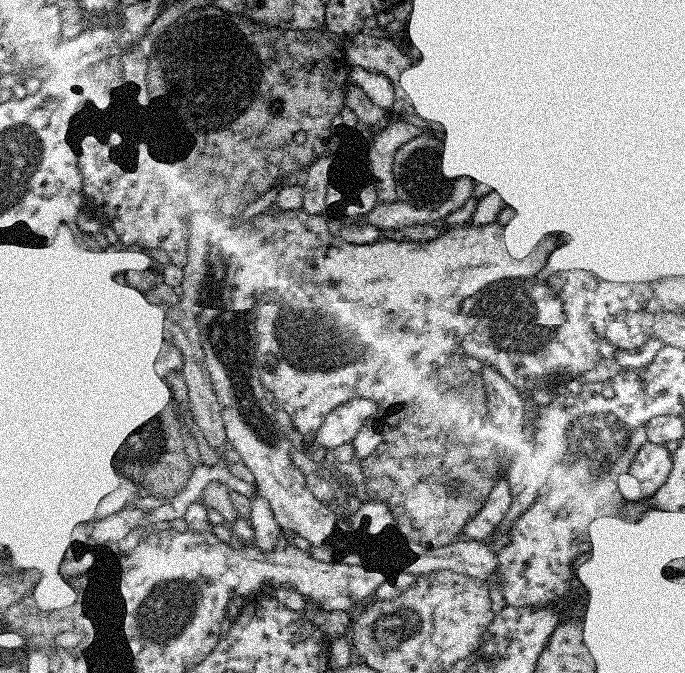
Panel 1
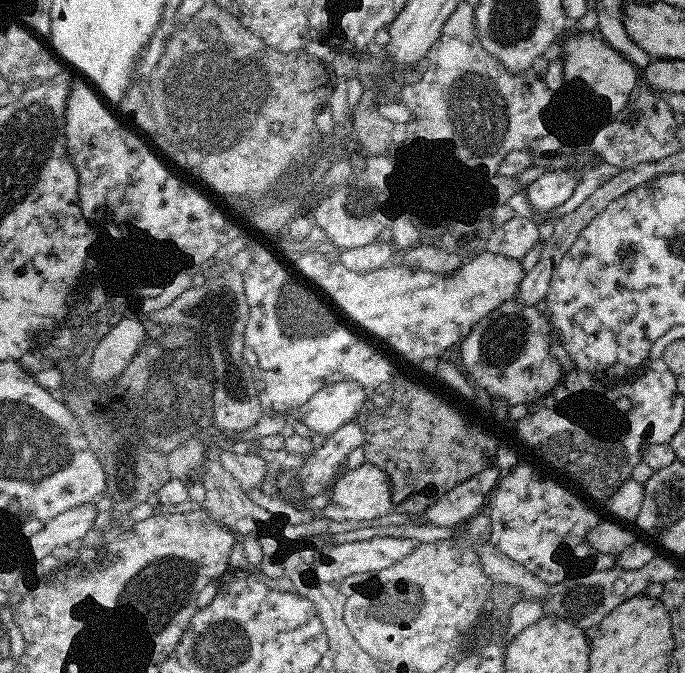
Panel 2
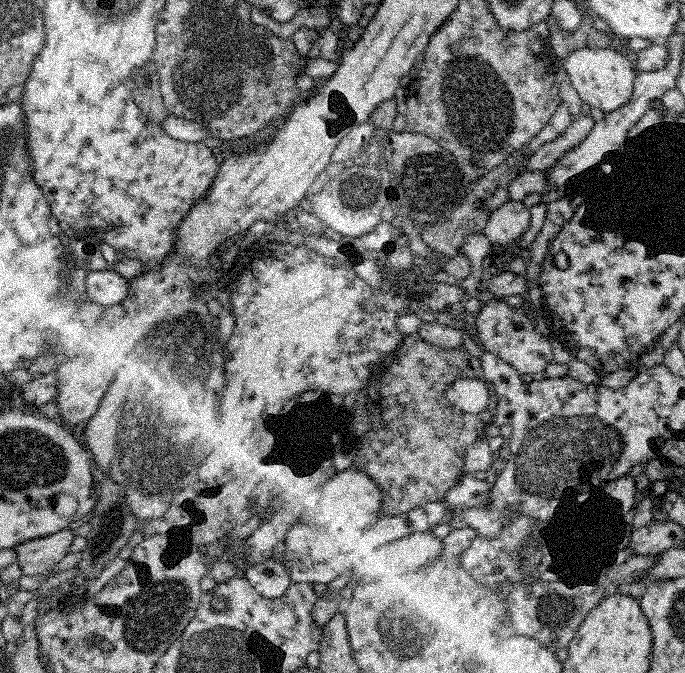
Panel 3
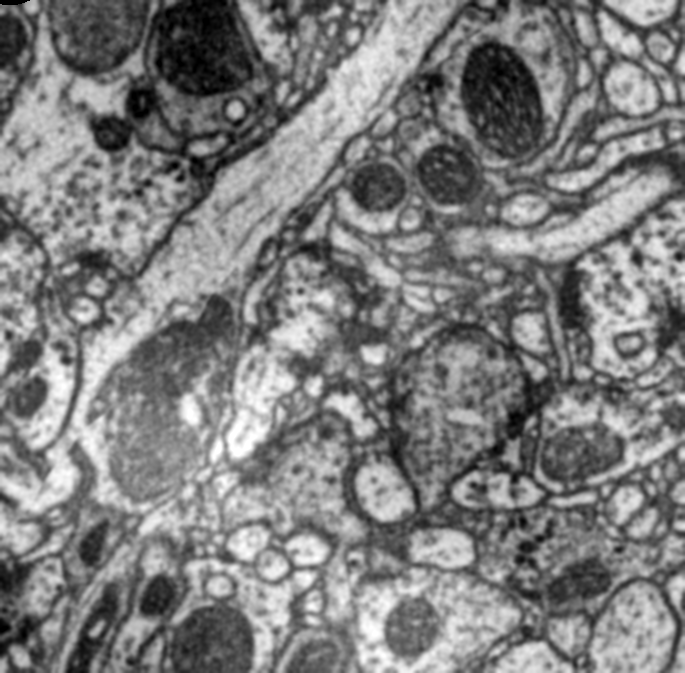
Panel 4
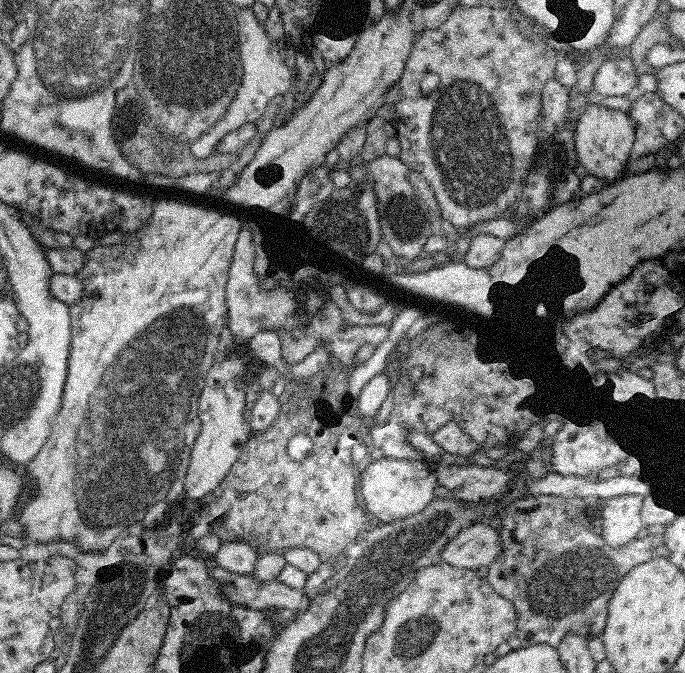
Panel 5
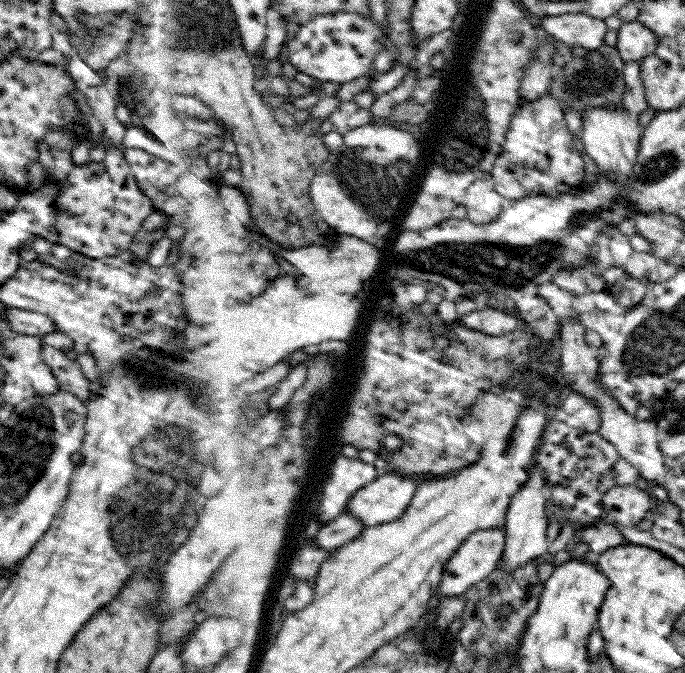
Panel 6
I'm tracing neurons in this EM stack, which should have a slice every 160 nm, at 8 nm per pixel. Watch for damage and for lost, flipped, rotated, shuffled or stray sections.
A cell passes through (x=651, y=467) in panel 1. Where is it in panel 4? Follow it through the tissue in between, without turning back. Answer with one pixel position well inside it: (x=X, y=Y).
(x=628, y=500)

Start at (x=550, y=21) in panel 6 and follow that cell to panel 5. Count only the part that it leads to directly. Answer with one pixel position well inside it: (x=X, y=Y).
(x=614, y=78)

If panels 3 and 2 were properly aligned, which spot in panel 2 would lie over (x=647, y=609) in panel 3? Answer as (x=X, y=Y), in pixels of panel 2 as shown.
(x=666, y=602)

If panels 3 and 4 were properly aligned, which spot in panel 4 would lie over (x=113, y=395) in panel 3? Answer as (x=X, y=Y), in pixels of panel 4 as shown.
(x=90, y=404)

